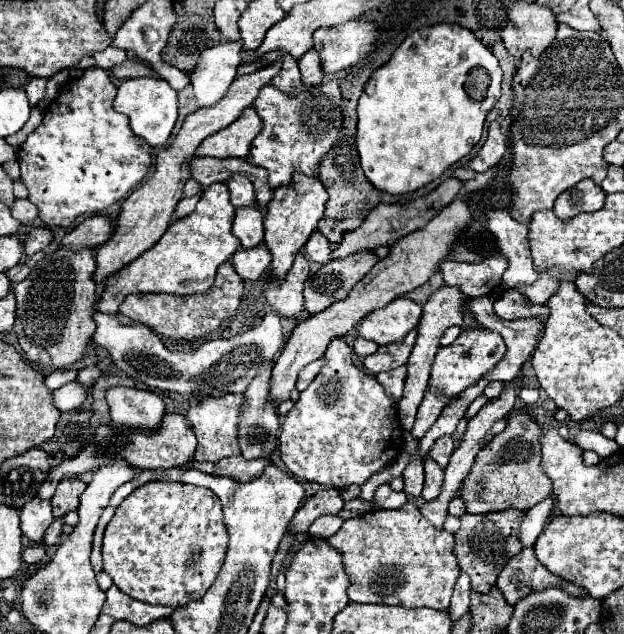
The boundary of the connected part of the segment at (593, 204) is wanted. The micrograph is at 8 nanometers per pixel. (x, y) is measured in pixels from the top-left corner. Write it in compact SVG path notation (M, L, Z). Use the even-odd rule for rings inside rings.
M581 180L577 186L565 190L557 198L553 212L567 222L581 212L597 212L603 208L603 204L605 192L601 190L601 186L597 186L593 180Z

